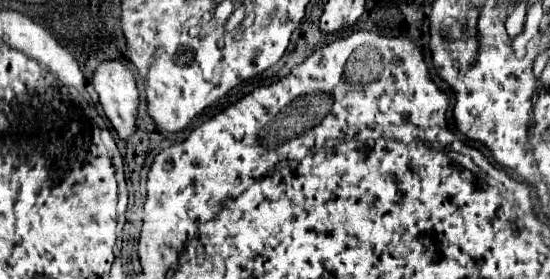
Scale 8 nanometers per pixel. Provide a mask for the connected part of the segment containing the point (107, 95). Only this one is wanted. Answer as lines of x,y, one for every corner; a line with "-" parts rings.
104,61
94,73
94,89
100,95
104,115
114,125
122,141
130,139
138,129
140,93
134,73
120,61

